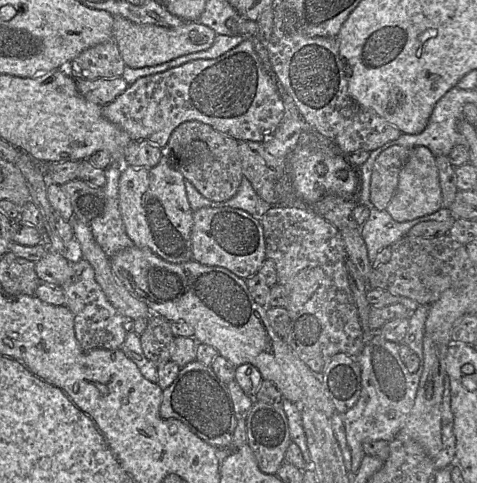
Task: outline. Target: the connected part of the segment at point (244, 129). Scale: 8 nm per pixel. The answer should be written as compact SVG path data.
M250 39L214 59L197 59L164 72L141 77L111 103L102 107L103 116L126 131L132 141L147 140L166 149L171 133L183 122L196 120L238 141L263 142L280 124L285 107L277 89L276 76L267 71Z

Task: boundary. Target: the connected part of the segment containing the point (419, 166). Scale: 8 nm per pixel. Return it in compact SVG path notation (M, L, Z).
M414 147L399 172L396 191L385 211L395 222L405 222L432 214L440 208L442 208L442 194L435 156L427 147Z

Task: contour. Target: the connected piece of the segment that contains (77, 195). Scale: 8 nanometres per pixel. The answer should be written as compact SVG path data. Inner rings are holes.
M79 178L61 185L61 188L71 201L74 220L89 224L103 214L106 206L103 188L91 186Z

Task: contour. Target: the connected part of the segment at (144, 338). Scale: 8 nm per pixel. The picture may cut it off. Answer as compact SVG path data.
M151 314L147 327L140 336L144 355L156 367L170 361L171 345L174 338L171 322L160 315Z

